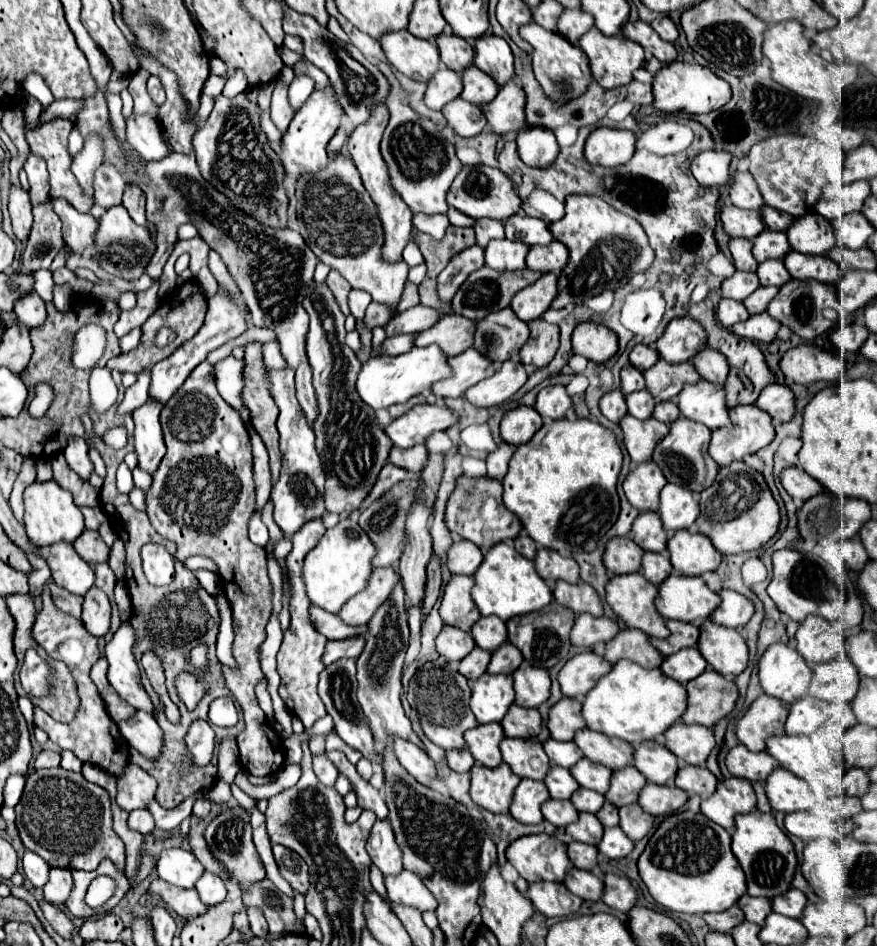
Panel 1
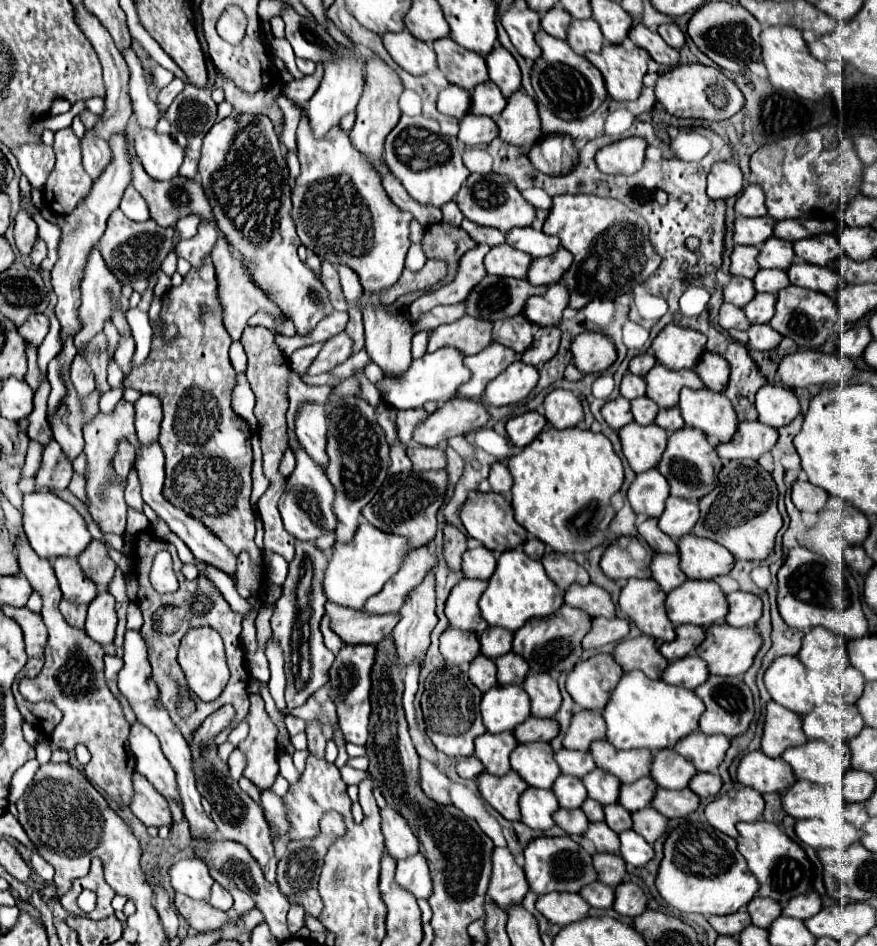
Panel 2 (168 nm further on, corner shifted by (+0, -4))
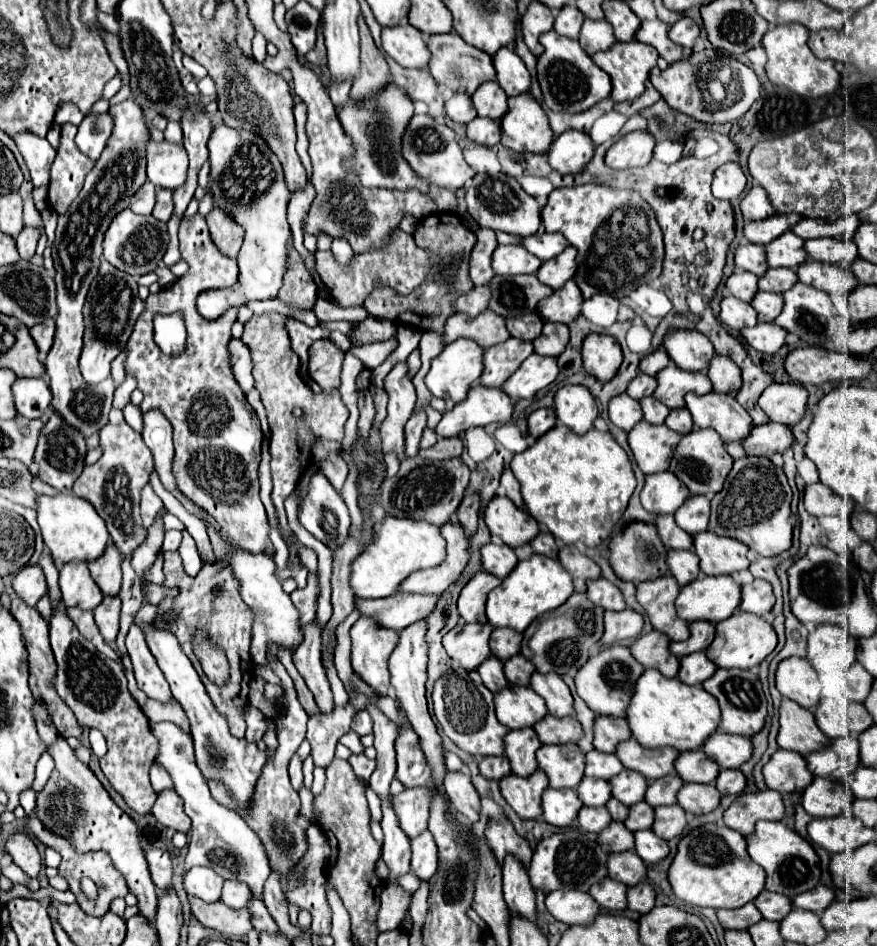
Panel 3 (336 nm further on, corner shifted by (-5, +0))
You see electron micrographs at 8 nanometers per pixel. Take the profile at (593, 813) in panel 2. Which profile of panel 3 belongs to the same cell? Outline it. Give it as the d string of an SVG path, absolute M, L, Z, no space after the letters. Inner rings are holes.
M611 797L611 799L607 801L607 809L609 809L609 813L611 813L611 817L613 817L615 821L625 821L625 819L627 819L629 809L627 809L625 805L621 805L615 797Z

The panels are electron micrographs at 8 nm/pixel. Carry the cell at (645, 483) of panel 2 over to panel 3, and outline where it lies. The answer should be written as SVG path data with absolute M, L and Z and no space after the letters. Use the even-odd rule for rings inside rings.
M655 473L647 475L645 487L641 491L641 503L649 513L663 515L663 513L675 513L685 499L689 497L689 489L671 473Z

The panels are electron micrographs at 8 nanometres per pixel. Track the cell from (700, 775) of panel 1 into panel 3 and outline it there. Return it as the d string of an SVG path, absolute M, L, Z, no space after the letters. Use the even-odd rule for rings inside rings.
M727 769L727 771L721 771L717 775L715 785L717 785L721 795L731 795L731 793L739 795L739 793L743 793L743 789L747 785L747 779L739 769Z

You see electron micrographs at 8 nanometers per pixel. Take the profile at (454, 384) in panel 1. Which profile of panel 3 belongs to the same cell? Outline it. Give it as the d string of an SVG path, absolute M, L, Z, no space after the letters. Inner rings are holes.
M507 339L503 343L497 343L485 351L485 371L479 379L485 387L501 387L505 383L507 375L517 371L517 367L533 353L533 343L523 339Z

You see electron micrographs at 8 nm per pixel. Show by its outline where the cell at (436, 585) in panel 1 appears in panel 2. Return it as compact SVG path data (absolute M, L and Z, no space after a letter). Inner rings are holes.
M444 523L444 551L442 551L442 555L444 555L448 569L452 569L452 571L460 569L464 551L466 551L466 535L460 533L456 527Z

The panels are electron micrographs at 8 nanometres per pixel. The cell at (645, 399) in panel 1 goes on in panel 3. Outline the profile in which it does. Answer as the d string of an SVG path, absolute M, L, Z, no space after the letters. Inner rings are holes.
M645 397L639 403L643 407L645 421L649 421L651 425L663 425L665 423L665 417L669 415L669 409L663 403L659 403L655 397Z

